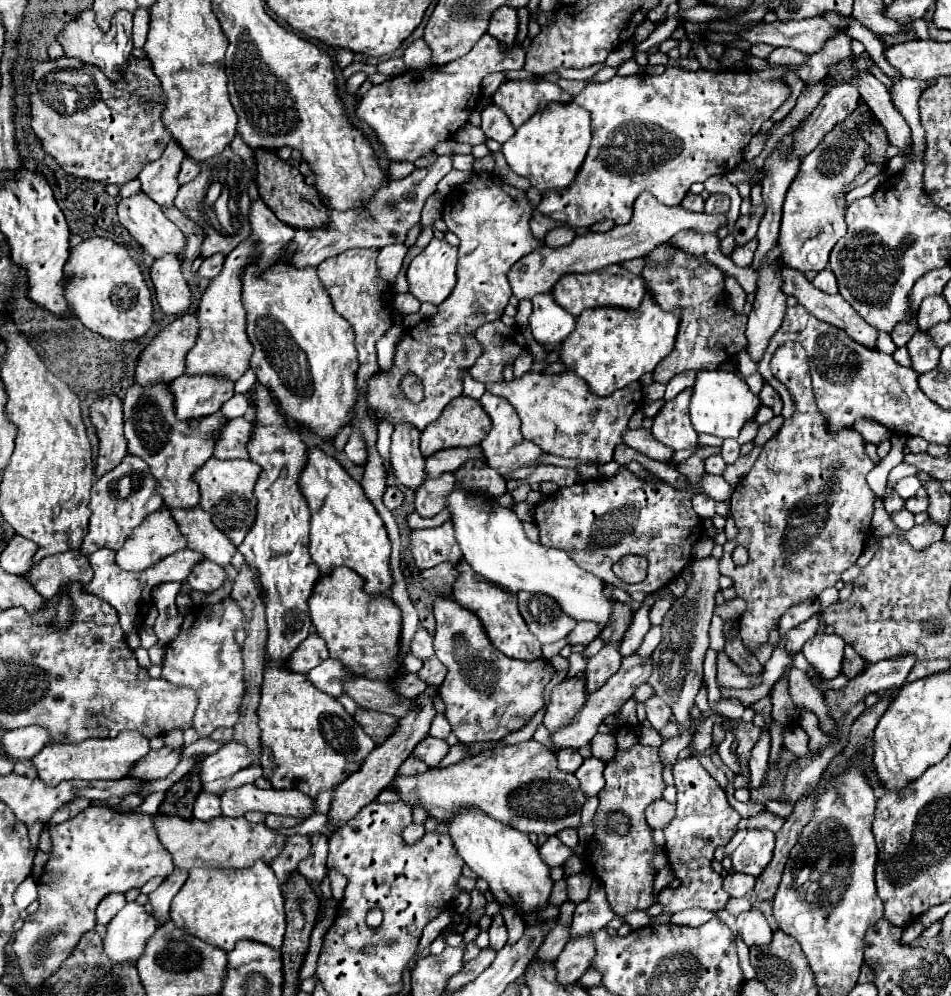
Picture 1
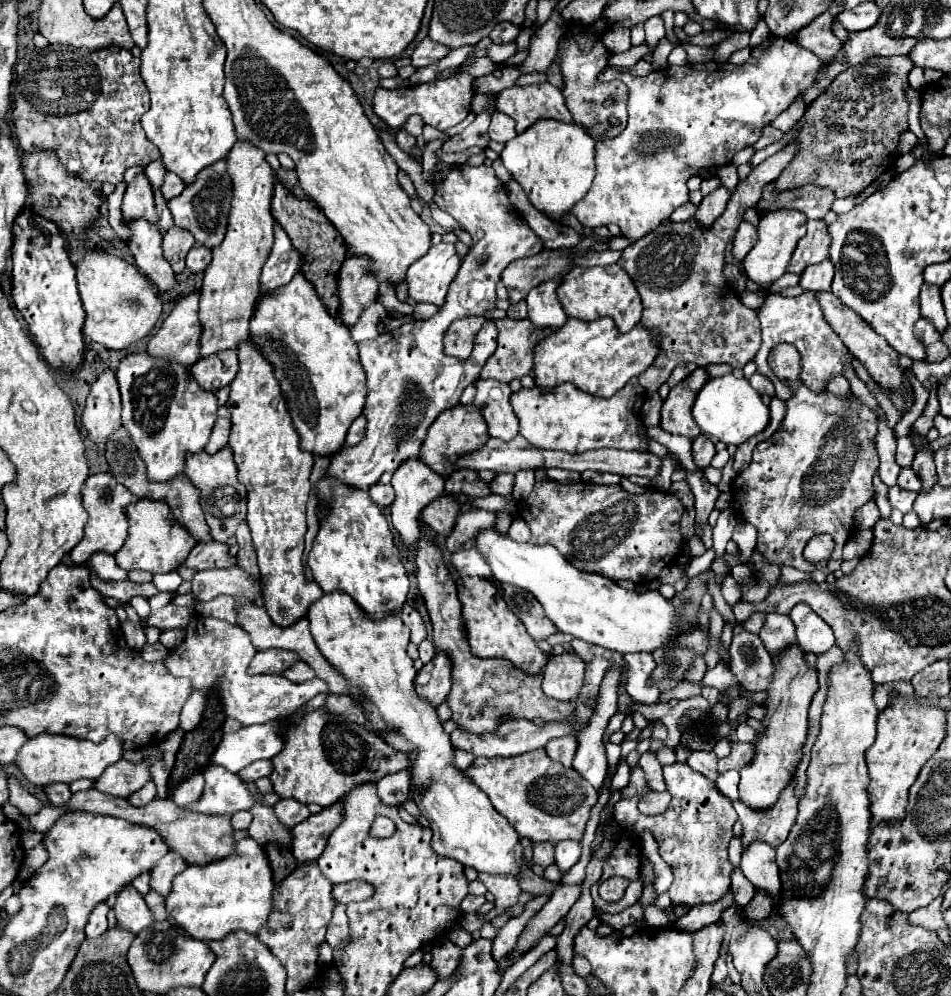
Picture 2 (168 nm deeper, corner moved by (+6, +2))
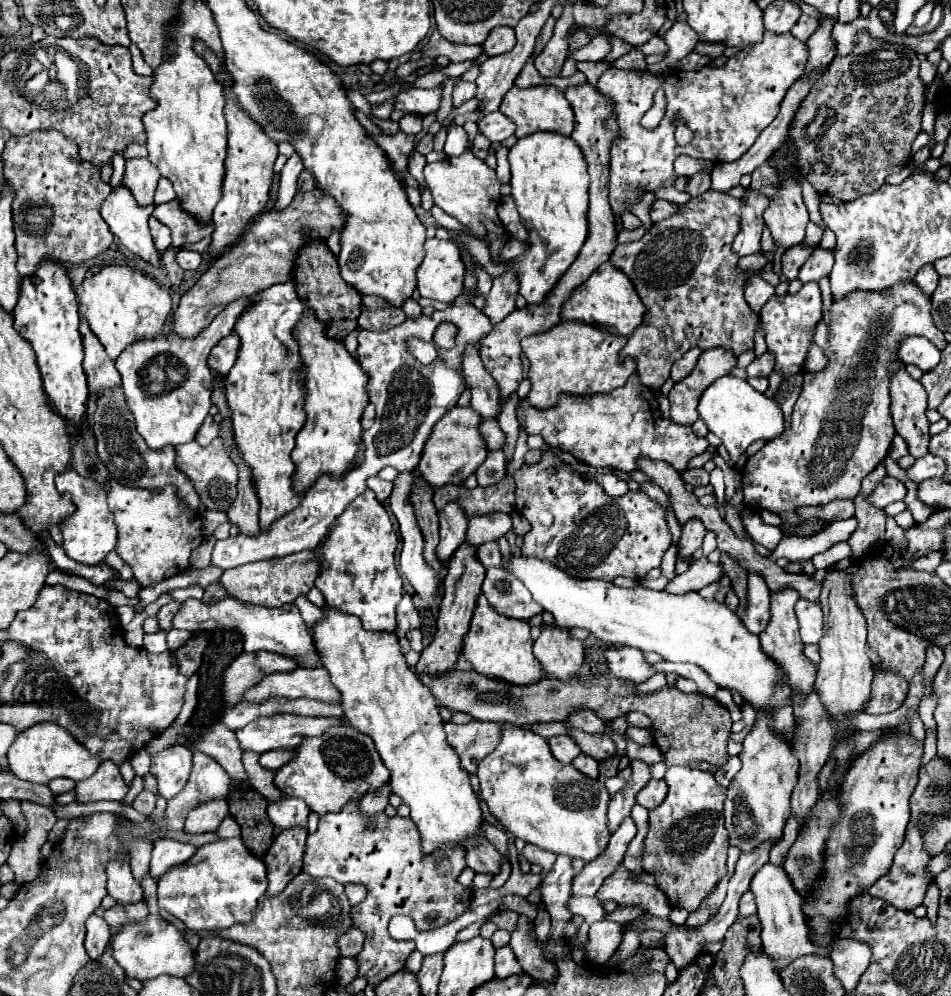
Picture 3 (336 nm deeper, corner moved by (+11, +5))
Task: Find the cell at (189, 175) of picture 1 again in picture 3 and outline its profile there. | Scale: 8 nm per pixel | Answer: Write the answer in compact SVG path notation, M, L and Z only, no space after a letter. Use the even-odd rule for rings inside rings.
M160 179L158 183L158 189L156 189L156 195L154 195L154 205L160 205L160 203L166 203L166 201L172 201L176 197L174 193L174 187L168 179Z

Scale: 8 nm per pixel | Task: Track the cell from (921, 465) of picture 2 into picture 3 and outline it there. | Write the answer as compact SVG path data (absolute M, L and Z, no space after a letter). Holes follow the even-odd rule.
M898 363L890 377L890 413L894 419L896 433L906 441L910 455L920 459L928 455L928 419L926 419L926 395L920 381L912 379L904 363Z

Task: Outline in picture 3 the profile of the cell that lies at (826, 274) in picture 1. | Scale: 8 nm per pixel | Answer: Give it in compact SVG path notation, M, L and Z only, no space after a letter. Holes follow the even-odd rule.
M816 247L814 253L810 255L810 259L802 265L802 269L800 269L800 273L798 273L798 279L800 279L802 283L820 281L822 277L830 275L832 265L834 265L834 255L832 255L832 251L822 249L822 247Z

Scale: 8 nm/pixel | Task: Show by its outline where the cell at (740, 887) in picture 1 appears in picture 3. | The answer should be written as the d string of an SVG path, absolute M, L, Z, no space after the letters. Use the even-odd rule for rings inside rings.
M746 891L740 899L740 917L744 915L754 915L756 913L756 903L754 903L754 895L750 891Z

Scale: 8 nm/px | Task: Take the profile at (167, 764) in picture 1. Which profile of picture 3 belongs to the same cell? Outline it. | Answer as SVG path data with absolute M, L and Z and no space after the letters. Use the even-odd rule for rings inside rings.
M108 759L98 767L98 771L92 777L88 777L84 781L78 781L76 799L80 803L100 801L100 799L122 801L124 795L128 793L128 789L130 789L130 785L122 779L122 775L118 771L118 765Z

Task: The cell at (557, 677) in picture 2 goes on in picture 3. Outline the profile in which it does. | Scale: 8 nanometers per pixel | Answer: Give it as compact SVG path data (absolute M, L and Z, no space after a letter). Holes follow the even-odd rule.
M542 627L542 633L534 643L534 655L540 661L546 679L568 681L584 663L584 645L560 627Z

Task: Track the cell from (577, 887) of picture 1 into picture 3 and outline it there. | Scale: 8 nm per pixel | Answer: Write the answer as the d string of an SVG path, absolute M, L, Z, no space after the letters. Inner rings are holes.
M484 825L484 831L486 831L486 839L508 859L510 857L510 845L508 845L508 837L506 837L506 833L504 831L498 831L496 827L492 827L492 825Z

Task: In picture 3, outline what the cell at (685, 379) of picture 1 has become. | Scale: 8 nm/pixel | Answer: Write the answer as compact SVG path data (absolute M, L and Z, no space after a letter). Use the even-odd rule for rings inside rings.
M694 347L692 351L688 351L682 359L678 359L678 361L672 365L672 375L670 375L670 379L672 379L672 381L684 379L684 377L694 369L698 357L700 357L700 349L698 349L698 347Z

